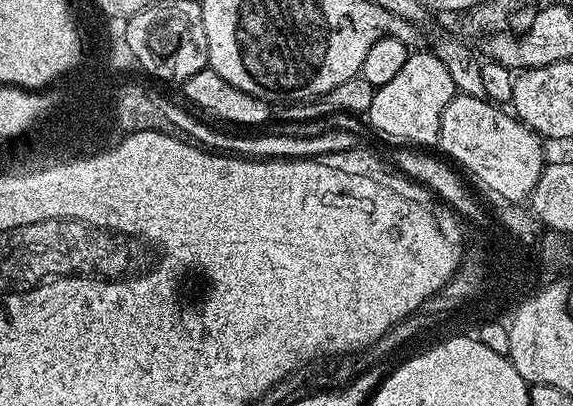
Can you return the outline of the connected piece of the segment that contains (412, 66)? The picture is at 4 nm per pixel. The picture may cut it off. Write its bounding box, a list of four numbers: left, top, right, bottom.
[366,52,457,147]

